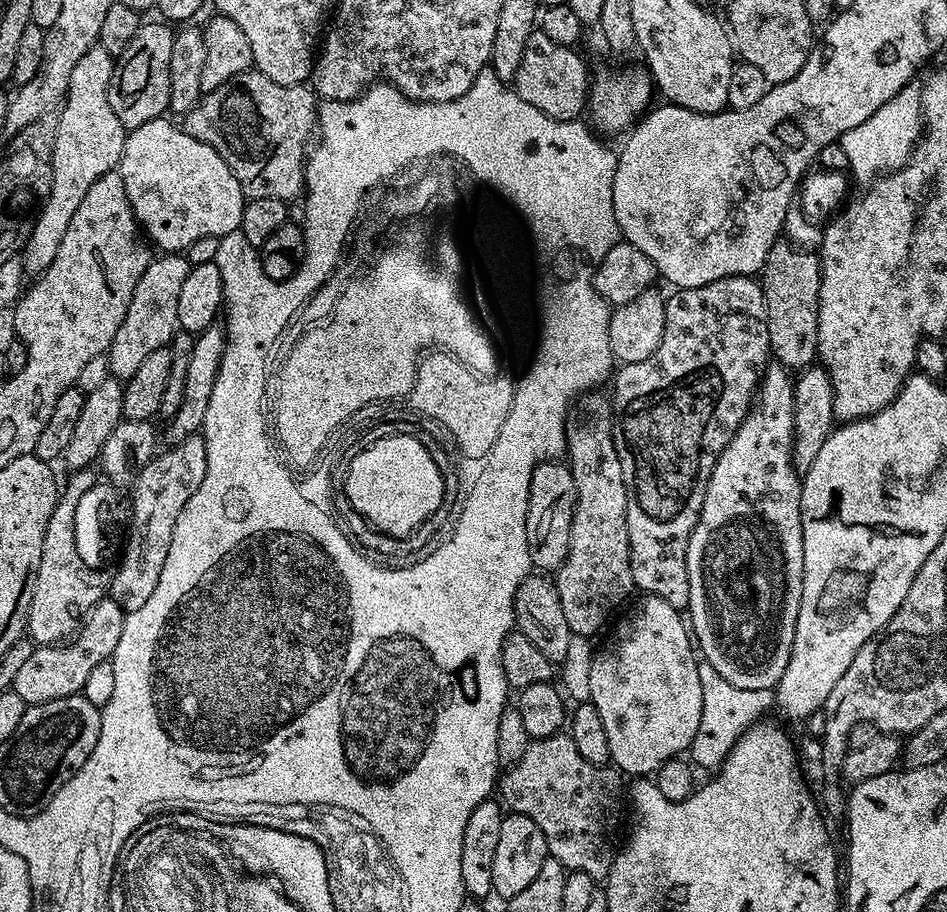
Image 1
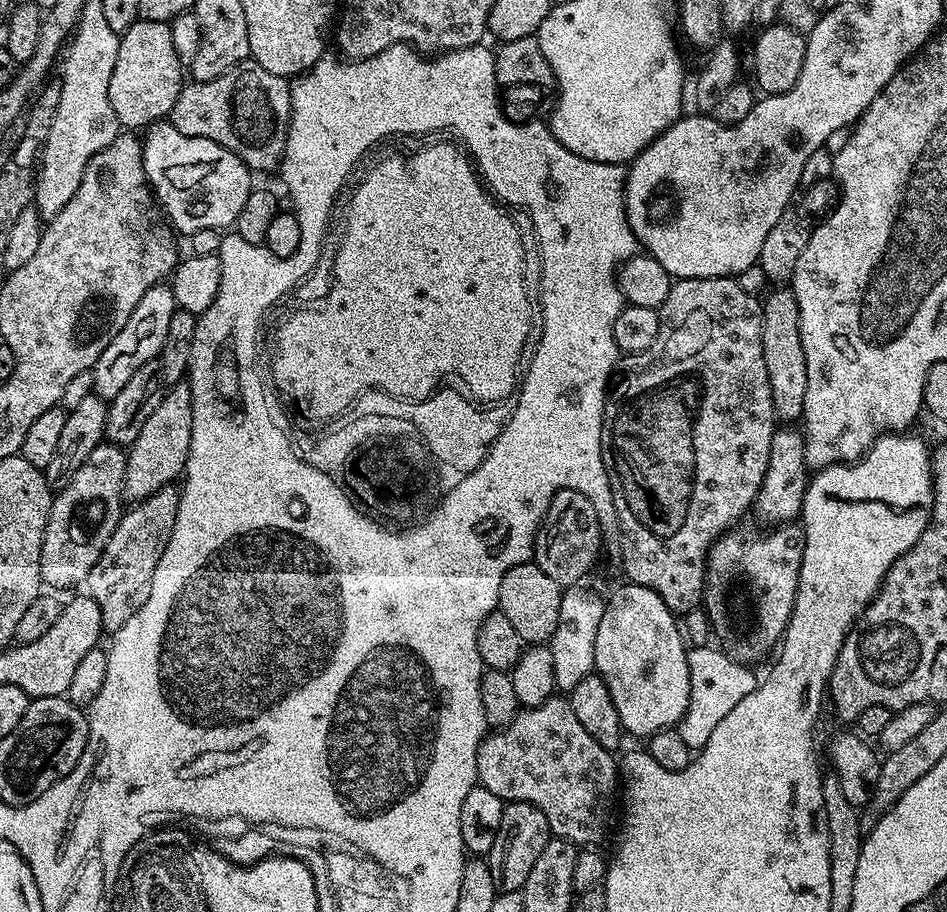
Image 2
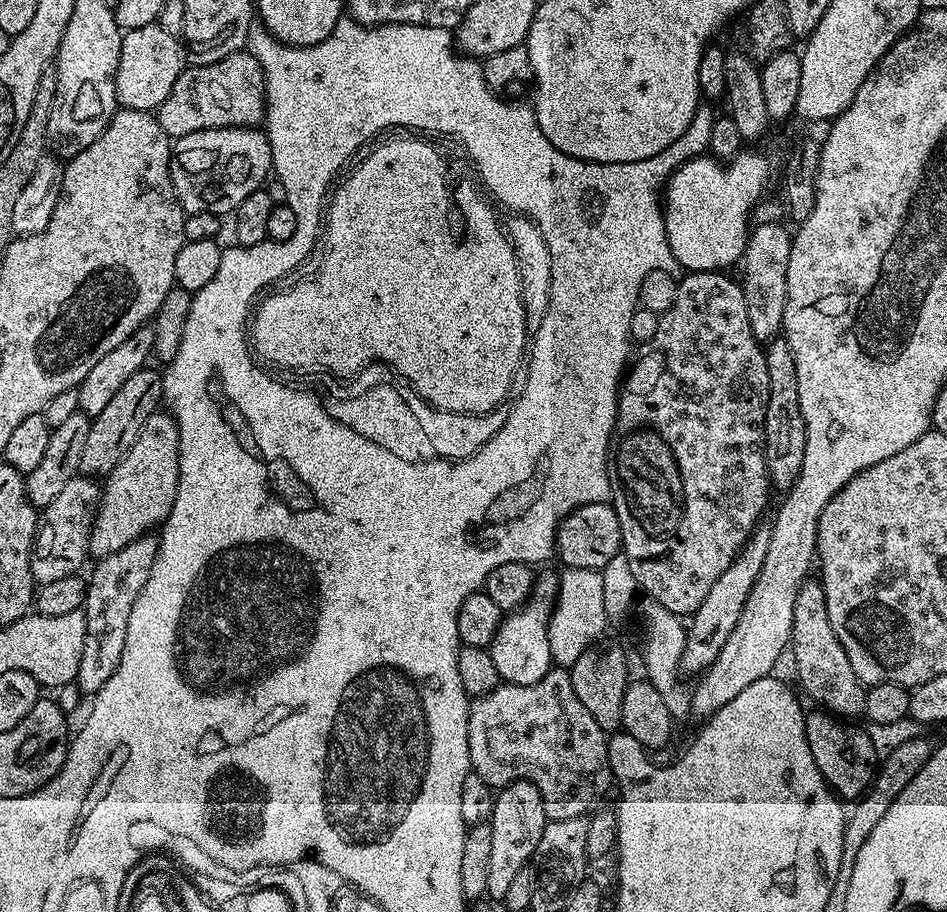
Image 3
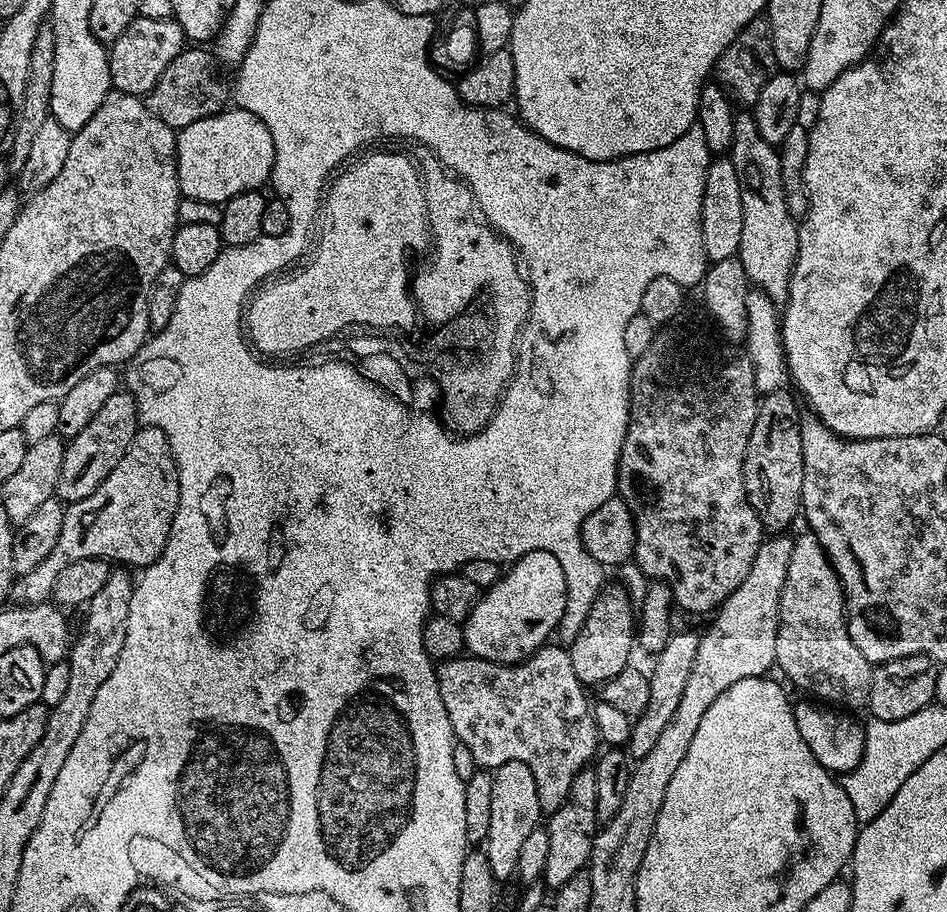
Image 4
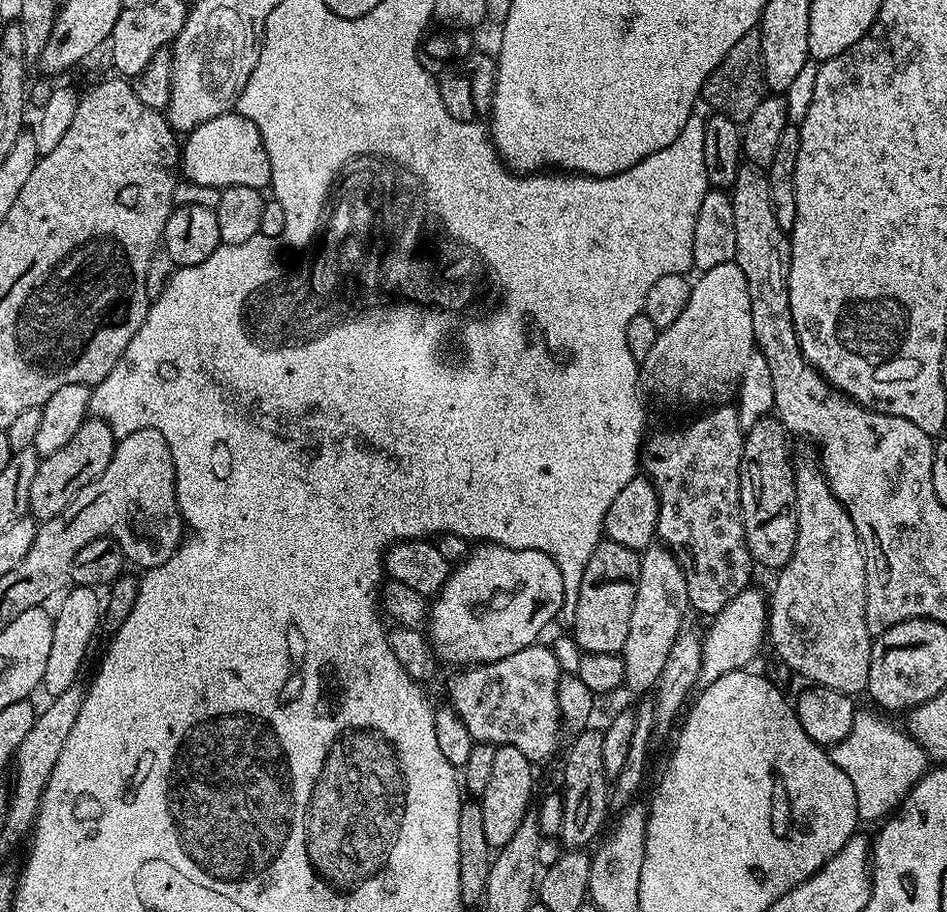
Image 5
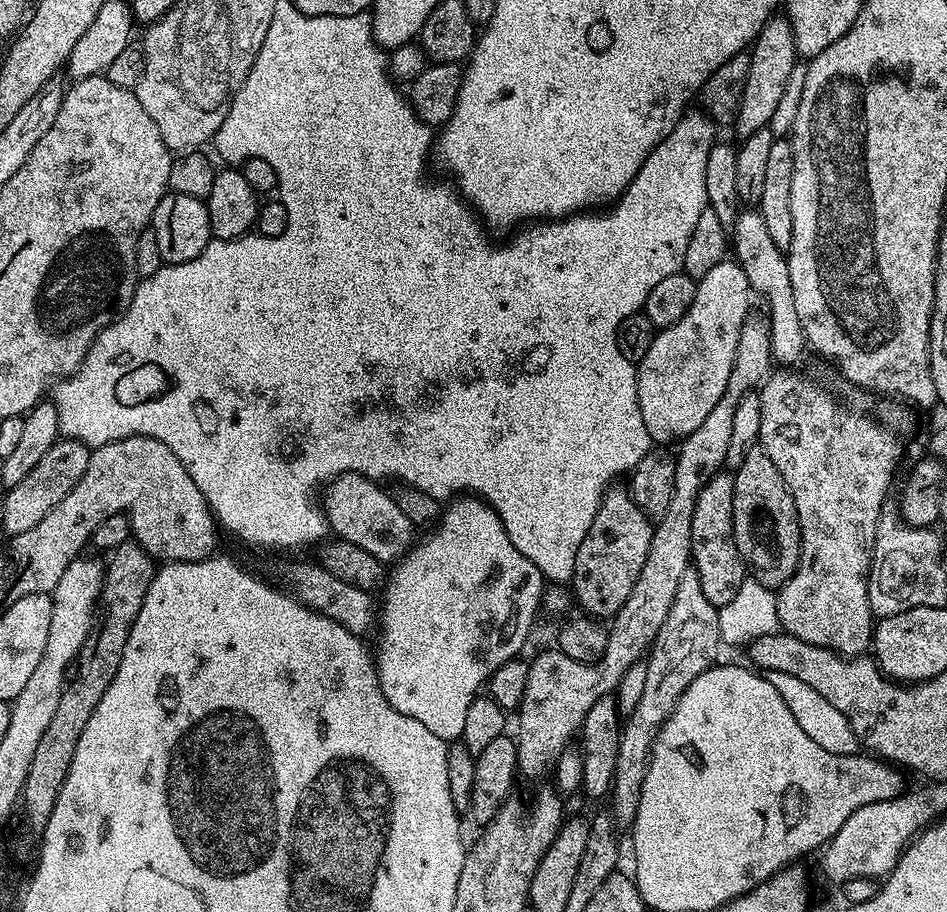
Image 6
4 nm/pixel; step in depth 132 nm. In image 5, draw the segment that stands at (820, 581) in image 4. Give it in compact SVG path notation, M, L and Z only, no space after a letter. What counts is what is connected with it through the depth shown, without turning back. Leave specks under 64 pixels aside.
M804 456L797 459L794 464L796 474L796 541L794 542L794 554L790 562L786 562L784 568L779 569L776 585L772 588L772 605L766 612L766 636L772 639L772 648L780 655L780 660L792 672L805 676L813 685L838 690L849 694L863 693L868 686L868 675L870 674L870 654L872 653L872 641L874 639L868 630L866 622L866 562L864 561L864 547L860 545L860 536L856 532L854 522L844 506L838 502L838 498L830 490L828 480L820 470L817 457Z

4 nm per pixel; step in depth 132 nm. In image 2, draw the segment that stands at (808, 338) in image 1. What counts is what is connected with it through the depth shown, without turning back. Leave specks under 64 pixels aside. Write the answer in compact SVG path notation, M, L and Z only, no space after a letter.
M780 286L777 292L763 297L762 307L762 354L766 358L766 374L770 374L770 398L774 402L777 421L796 422L803 417L806 402L806 354L802 354L802 334L800 333L800 315L798 302L787 287Z

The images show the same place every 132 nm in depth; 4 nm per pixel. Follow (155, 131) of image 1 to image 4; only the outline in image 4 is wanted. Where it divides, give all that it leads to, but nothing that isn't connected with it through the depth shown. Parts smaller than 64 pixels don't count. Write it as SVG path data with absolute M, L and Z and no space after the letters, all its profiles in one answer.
M232 106L223 112L202 118L190 126L179 129L176 137L176 177L180 183L180 194L222 206L238 194L263 189L263 184L272 180L275 153L274 138L270 138L266 122L262 122L245 108Z

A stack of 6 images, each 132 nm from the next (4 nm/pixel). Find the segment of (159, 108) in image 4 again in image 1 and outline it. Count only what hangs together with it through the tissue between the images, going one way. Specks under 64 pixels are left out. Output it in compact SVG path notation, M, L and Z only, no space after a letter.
M249 70L230 78L218 90L203 93L200 100L182 118L186 134L206 142L230 166L238 178L240 189L248 200L254 198L278 198L289 202L306 188L306 153L309 151L308 139L313 139L318 128L318 97L311 87L295 84L287 88L278 82L270 82L266 74Z

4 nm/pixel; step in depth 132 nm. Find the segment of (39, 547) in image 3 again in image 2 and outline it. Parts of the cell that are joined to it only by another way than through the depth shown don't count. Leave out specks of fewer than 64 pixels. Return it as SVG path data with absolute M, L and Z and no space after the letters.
M102 442L90 454L90 458L86 458L86 462L78 466L76 472L71 473L67 483L53 495L40 555L40 579L47 587L49 584L52 588L72 588L75 584L83 585L87 581L90 570L100 557L102 540L101 537L91 536L84 529L84 515L91 504L100 504L104 500L103 531L110 533L116 529L126 504L124 479L127 461L123 447Z

